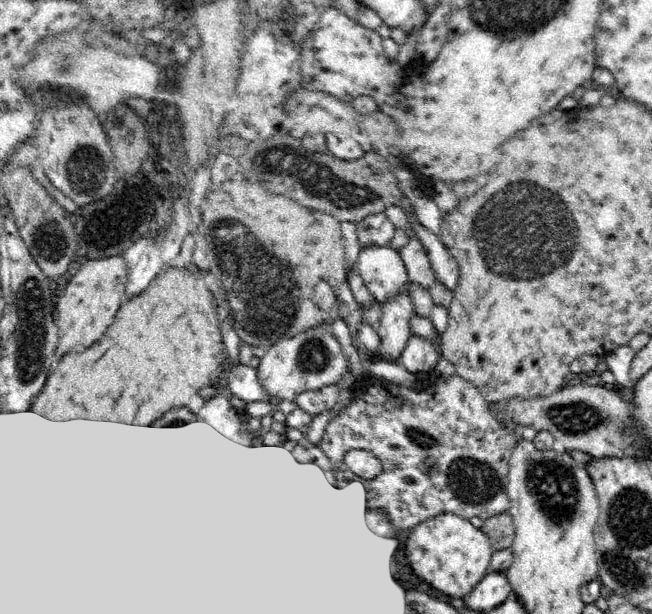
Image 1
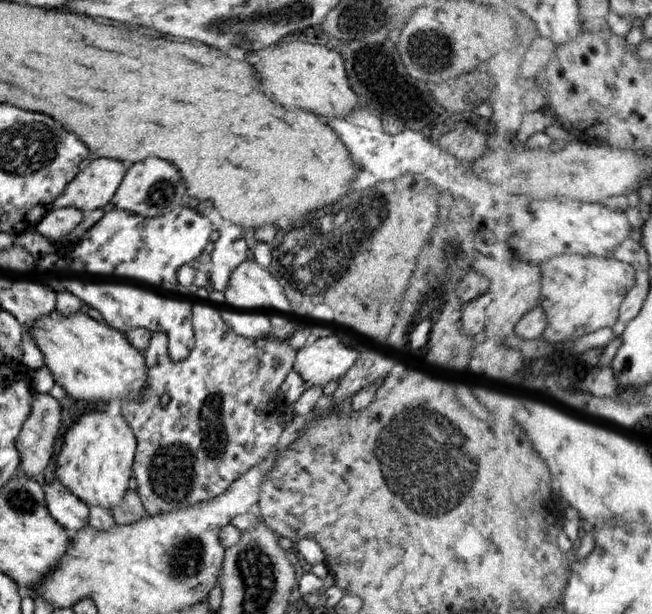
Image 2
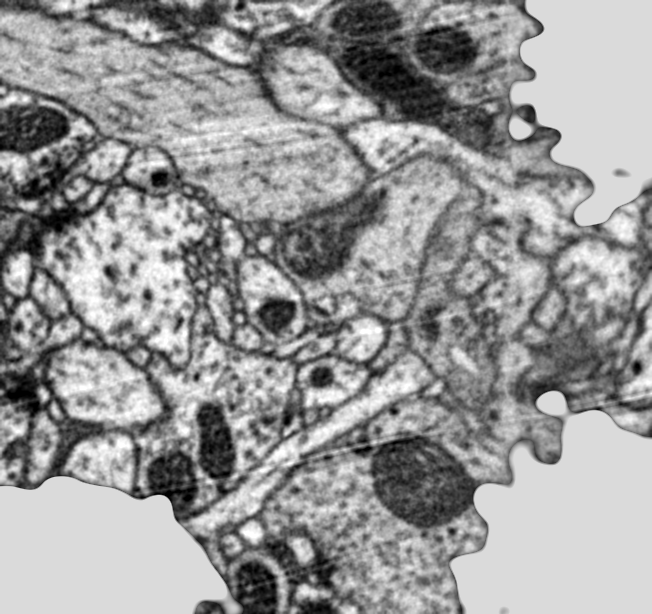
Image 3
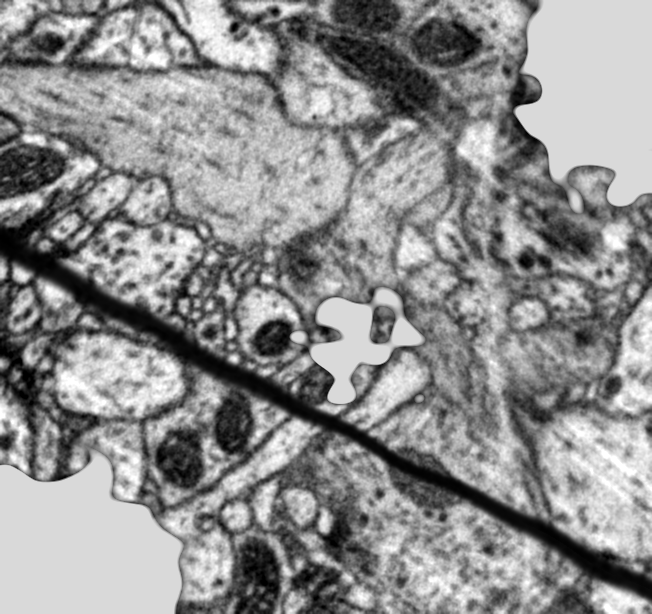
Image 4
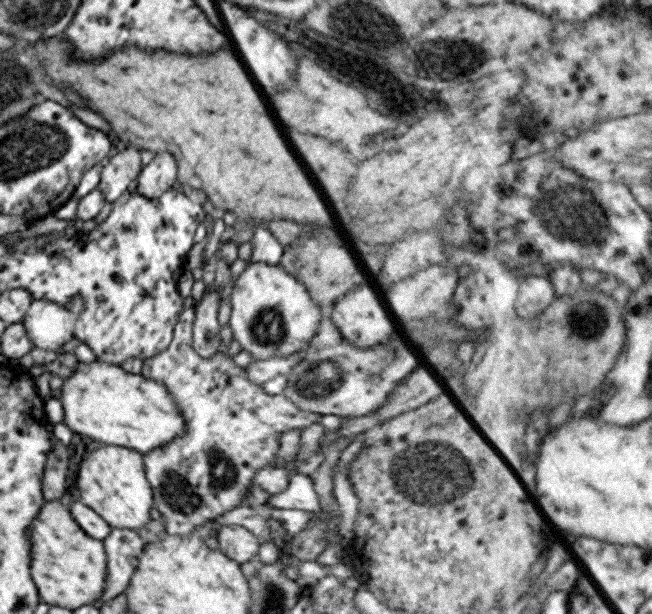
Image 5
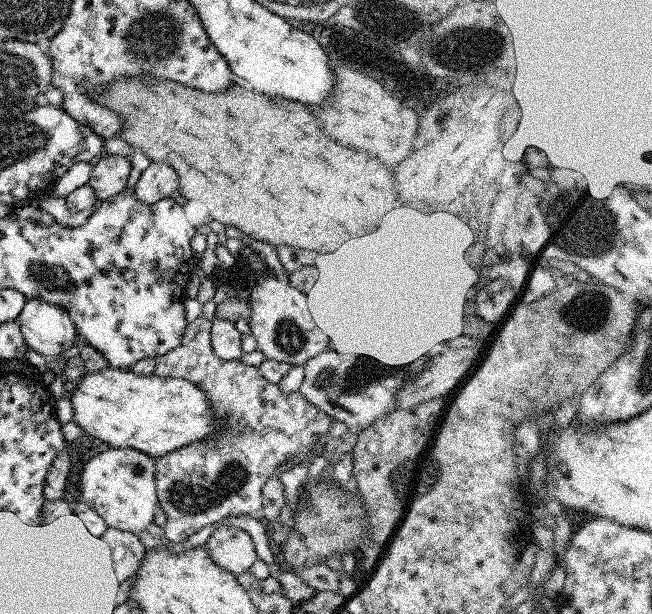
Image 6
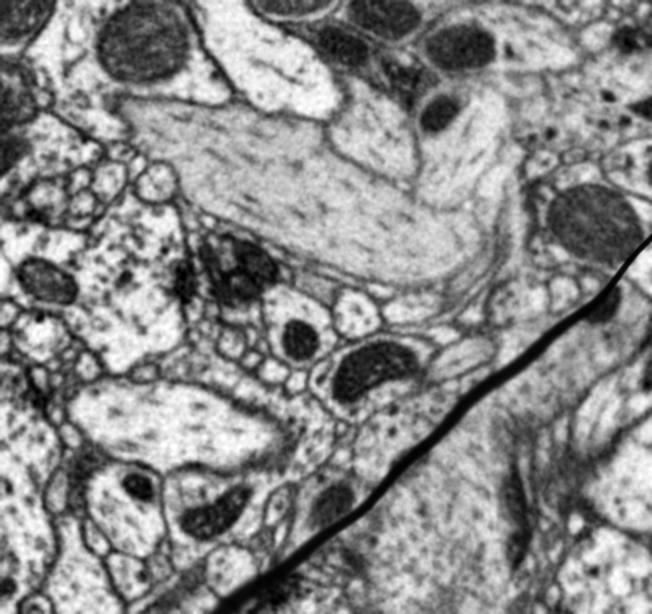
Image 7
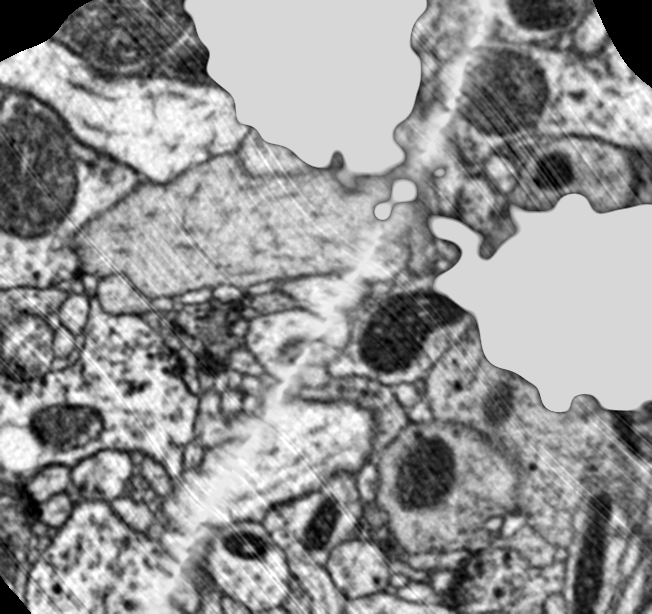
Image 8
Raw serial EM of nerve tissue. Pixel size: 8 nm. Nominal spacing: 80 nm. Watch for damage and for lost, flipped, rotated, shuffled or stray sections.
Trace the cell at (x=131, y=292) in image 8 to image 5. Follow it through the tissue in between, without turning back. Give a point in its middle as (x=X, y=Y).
(x=159, y=175)

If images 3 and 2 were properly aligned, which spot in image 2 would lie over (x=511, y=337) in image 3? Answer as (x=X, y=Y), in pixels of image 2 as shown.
(x=494, y=349)

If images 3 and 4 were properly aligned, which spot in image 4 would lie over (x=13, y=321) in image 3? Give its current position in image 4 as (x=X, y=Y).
(x=15, y=304)

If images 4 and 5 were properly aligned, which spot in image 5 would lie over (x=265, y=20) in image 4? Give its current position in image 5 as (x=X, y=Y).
(x=254, y=24)

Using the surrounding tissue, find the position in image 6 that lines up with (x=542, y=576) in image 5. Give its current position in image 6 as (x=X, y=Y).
(x=529, y=579)

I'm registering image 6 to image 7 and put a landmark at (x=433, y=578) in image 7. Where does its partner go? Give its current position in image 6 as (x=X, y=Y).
(x=421, y=578)

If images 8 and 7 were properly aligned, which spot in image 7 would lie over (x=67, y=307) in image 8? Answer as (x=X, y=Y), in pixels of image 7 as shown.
(x=108, y=169)

